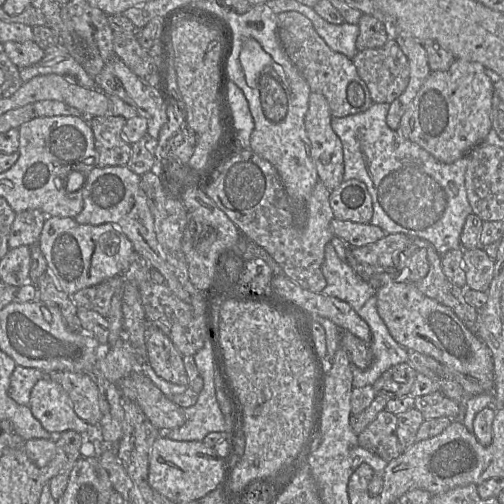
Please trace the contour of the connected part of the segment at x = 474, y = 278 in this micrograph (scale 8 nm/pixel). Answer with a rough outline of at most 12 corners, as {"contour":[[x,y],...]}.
{"contour":[[484,248],[464,249],[467,287],[488,293],[495,261]]}

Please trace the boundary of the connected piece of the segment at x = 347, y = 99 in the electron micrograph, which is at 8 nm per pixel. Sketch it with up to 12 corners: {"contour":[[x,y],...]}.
{"contour":[[278,14],[282,48],[332,117],[374,103],[352,59],[307,17]]}

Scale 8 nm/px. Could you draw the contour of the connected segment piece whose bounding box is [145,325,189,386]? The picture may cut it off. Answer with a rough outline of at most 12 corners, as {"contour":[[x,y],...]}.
{"contour":[[159,328],[145,330],[147,362],[188,386],[183,355]]}

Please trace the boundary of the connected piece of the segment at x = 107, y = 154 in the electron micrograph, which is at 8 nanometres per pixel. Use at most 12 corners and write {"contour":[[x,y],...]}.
{"contour":[[94,116],[97,167],[126,166],[131,145],[122,116]]}

